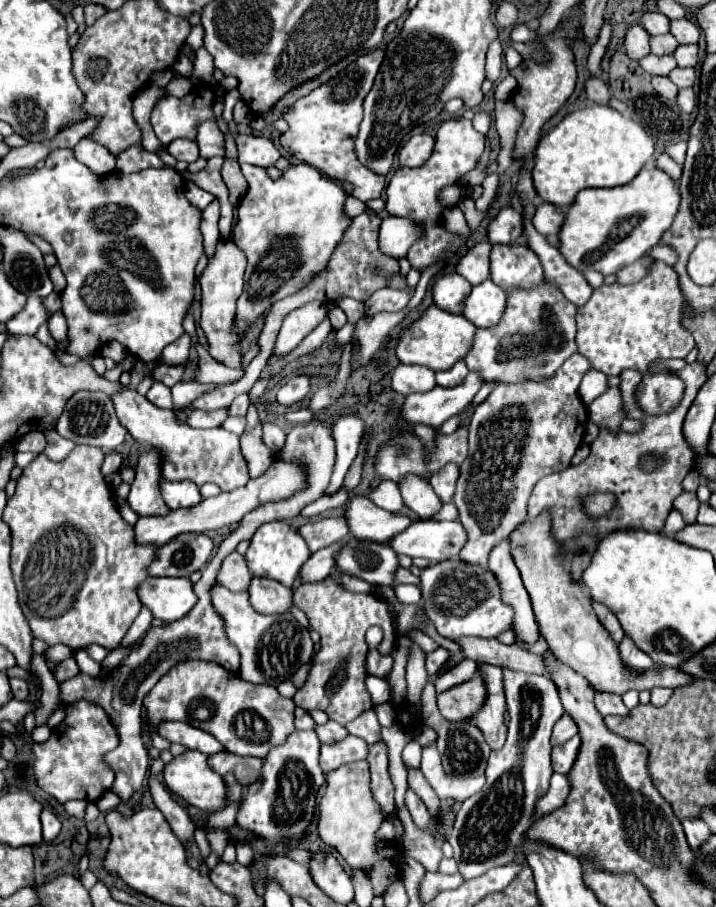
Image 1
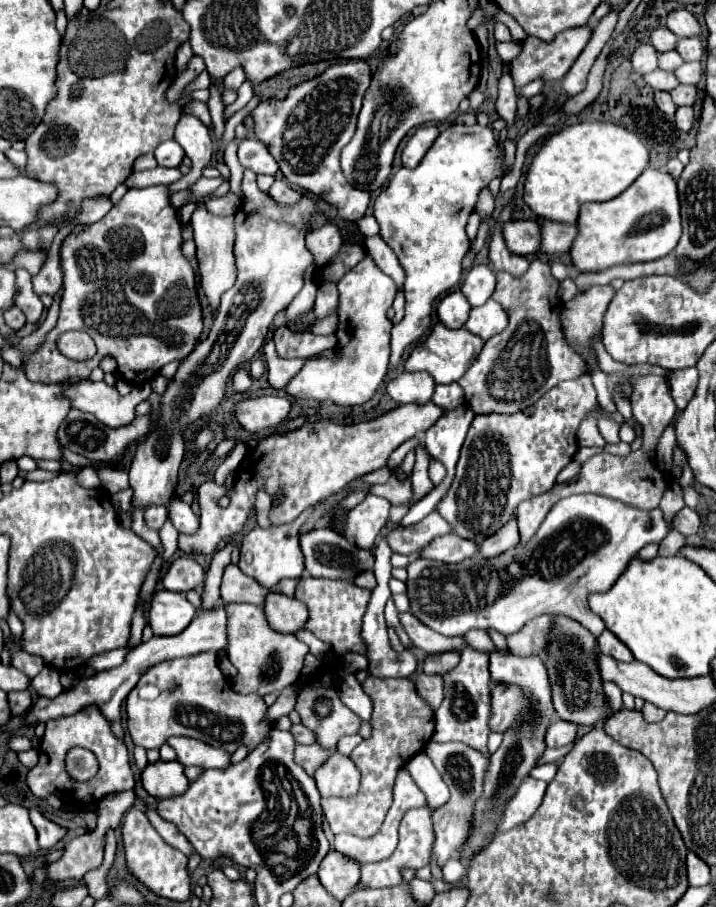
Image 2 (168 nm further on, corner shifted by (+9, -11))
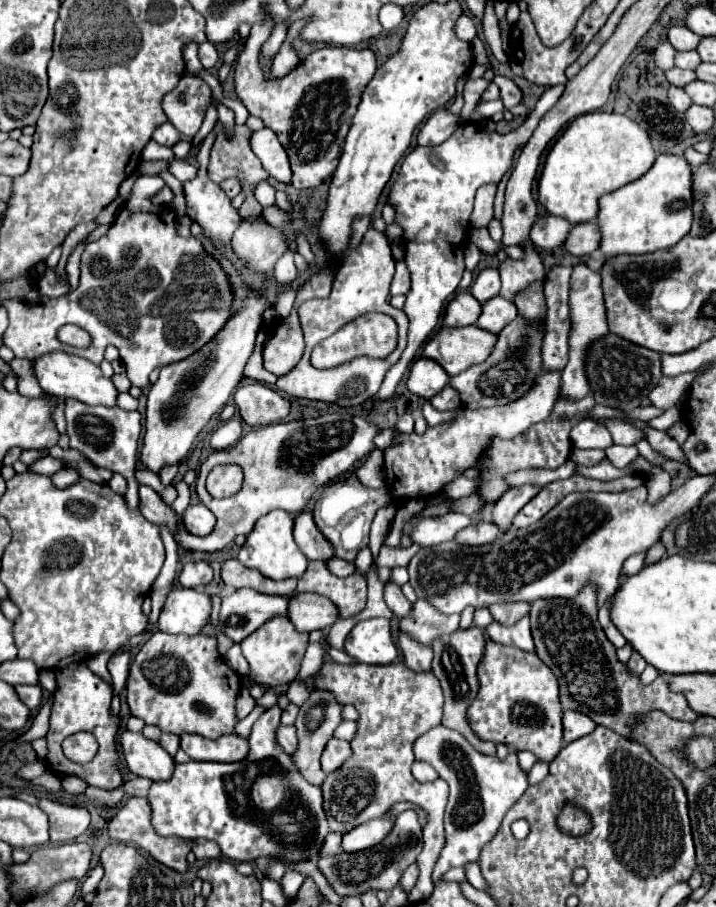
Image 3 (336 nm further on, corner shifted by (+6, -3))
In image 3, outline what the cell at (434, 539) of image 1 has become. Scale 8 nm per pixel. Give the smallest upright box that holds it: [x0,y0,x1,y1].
[457,522,501,546]

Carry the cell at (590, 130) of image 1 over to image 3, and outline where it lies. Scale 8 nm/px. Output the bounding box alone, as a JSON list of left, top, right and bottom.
[539,112,655,226]

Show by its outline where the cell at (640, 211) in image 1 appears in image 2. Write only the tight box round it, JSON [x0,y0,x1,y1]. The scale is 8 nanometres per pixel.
[570,168,680,272]

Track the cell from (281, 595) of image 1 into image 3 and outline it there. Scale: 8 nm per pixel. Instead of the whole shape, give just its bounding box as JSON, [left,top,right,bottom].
[289,594,339,632]

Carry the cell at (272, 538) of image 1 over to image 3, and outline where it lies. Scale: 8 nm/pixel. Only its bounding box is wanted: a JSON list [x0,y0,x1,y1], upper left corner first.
[237,510,307,580]

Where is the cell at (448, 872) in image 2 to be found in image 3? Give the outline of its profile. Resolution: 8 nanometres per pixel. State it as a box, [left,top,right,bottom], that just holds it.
[465,864,487,890]

